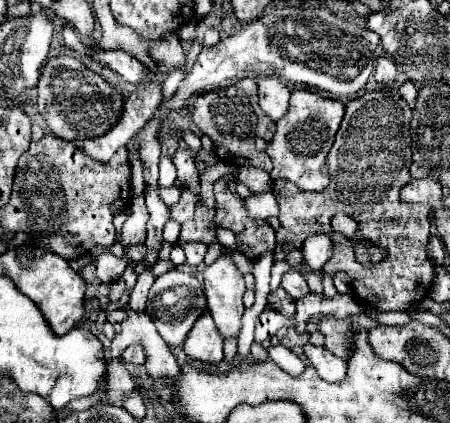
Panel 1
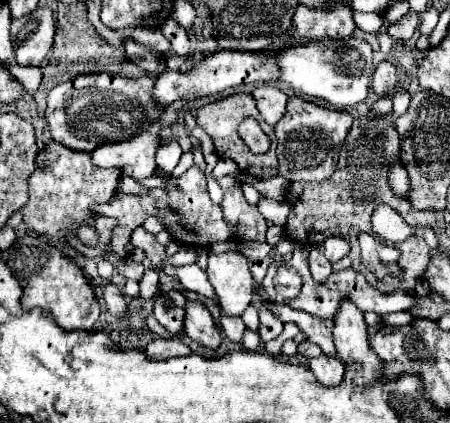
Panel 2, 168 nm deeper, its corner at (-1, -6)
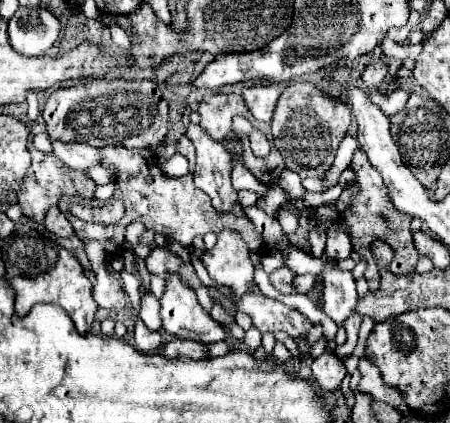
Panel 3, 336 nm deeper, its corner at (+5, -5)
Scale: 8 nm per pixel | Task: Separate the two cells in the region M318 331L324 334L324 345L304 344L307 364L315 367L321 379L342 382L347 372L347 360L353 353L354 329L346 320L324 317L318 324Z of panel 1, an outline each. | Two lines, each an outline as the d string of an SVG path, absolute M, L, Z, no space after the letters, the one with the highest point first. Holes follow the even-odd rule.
M324 317L318 324L318 331L324 334L324 347L342 360L349 360L353 353L354 329L346 320Z
M307 343L302 346L302 349L305 353L303 358L307 360L307 364L315 367L321 379L338 383L345 378L348 369L346 360L328 352L324 345Z

